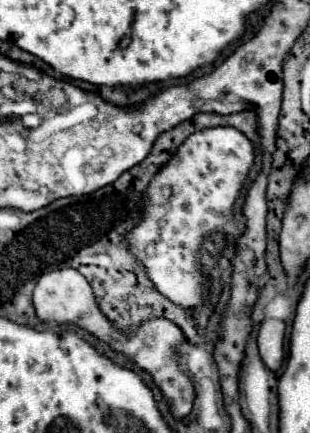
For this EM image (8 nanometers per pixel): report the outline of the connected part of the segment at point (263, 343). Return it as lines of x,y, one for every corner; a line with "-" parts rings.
264,320
258,332
258,348
262,362
272,372
278,372
284,362
284,330
286,324
282,320

